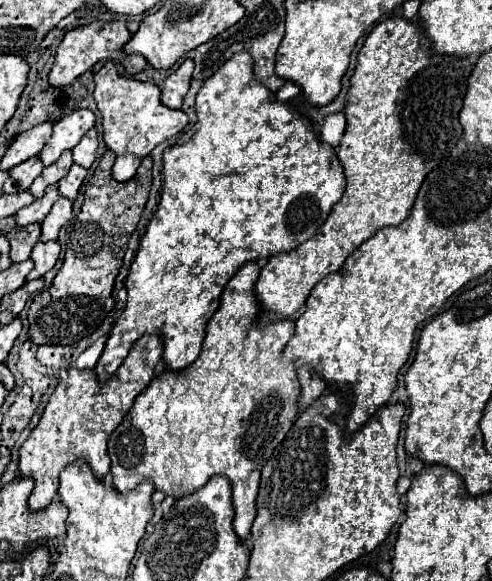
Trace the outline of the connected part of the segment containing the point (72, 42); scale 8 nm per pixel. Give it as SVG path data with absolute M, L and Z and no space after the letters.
M94 21L90 25L82 25L82 27L76 27L76 29L68 31L64 35L58 51L56 51L56 61L54 61L54 67L52 67L50 75L48 75L50 85L52 87L66 87L76 77L86 73L92 65L96 65L102 59L116 59L116 61L120 61L130 75L140 73L148 65L148 61L142 55L134 55L134 53L128 55L128 53L124 53L122 47L130 41L130 37L132 37L132 31L128 31L126 21Z

